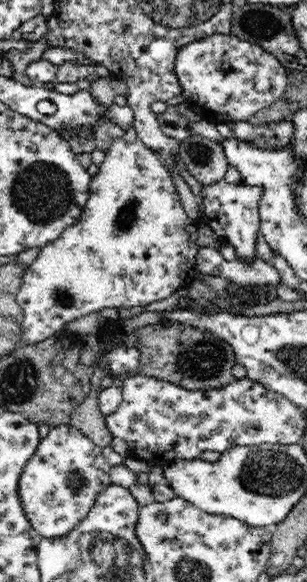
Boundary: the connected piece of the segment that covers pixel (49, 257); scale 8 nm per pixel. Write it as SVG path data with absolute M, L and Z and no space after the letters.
M134 127L111 144L104 161L90 180L89 196L81 217L57 240L40 249L38 256L27 265L16 294L17 304L24 312L21 333L18 334L22 344L38 343L60 334L65 324L91 312L105 308L145 307L167 298L190 281L200 249L191 236L196 234L195 222L191 222L185 214L168 165L161 164L157 155L139 139Z

